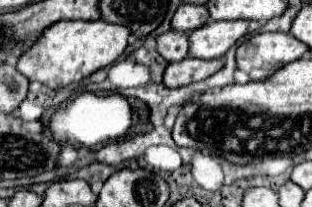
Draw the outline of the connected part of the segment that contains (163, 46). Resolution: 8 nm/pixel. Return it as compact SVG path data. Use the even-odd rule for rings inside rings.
M167 31L163 35L159 35L157 39L157 53L173 63L173 61L181 61L187 57L187 33L181 31Z

